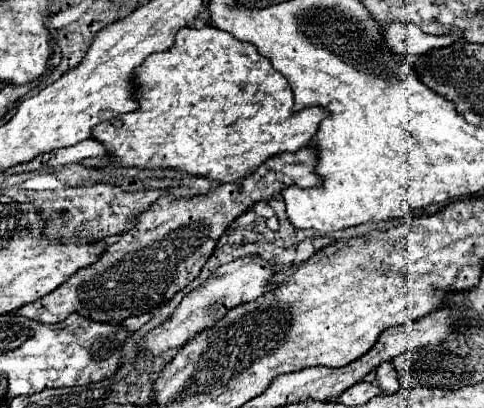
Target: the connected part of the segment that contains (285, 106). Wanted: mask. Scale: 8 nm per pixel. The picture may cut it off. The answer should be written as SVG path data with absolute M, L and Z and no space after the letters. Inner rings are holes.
M205 26L201 30L181 28L177 32L173 48L169 48L165 52L157 52L157 54L145 58L145 62L139 66L139 70L133 72L133 84L137 84L135 98L139 102L139 110L135 110L131 114L123 114L121 118L115 118L113 122L101 122L91 130L91 138L101 142L105 146L105 150L107 150L107 154L113 158L113 162L117 166L123 166L123 168L135 166L135 168L147 168L147 170L157 170L157 168L161 168L161 170L181 170L185 174L203 176L203 178L209 178L209 180L221 182L221 184L235 182L239 178L247 178L249 174L253 174L267 158L277 156L281 152L297 152L303 146L307 146L311 142L311 136L317 132L319 122L325 118L323 108L317 108L317 106L315 108L305 108L305 110L293 114L293 92L291 92L285 76L271 66L269 58L261 56L253 44L243 44L237 38L233 38L231 34L227 34L223 30L217 30L213 26Z

